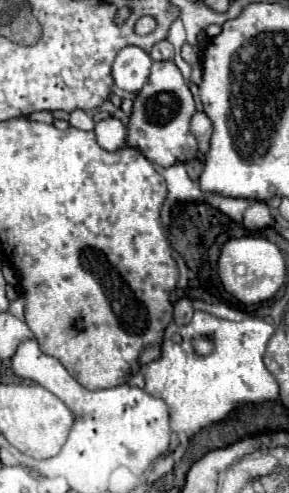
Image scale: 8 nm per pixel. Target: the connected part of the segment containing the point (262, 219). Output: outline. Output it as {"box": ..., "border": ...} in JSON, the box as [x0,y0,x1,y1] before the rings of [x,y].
{"box":[243,201,273,233],"border":[[[253,201],[247,207],[245,217],[243,217],[245,229],[257,233],[257,231],[263,231],[265,227],[269,227],[271,223],[273,223],[273,215],[271,215],[271,209],[267,207],[265,201]]]}

